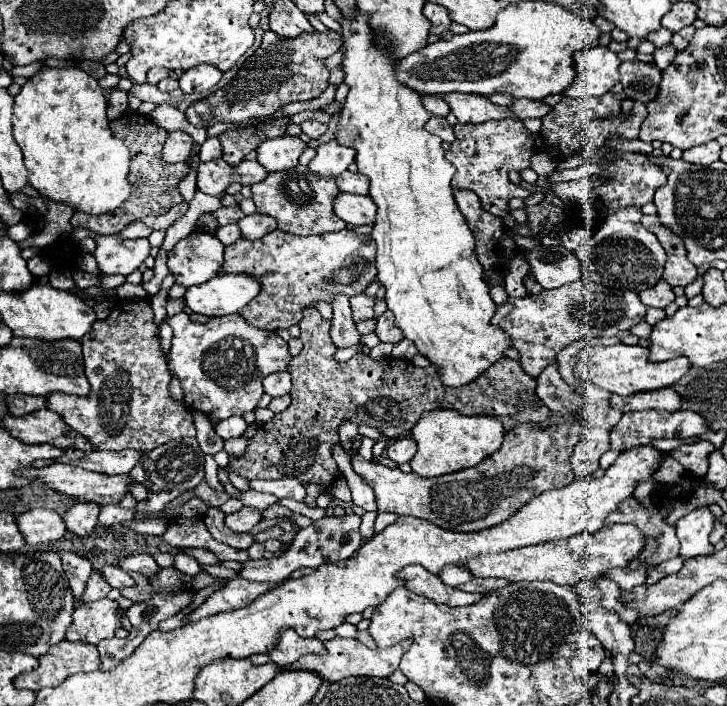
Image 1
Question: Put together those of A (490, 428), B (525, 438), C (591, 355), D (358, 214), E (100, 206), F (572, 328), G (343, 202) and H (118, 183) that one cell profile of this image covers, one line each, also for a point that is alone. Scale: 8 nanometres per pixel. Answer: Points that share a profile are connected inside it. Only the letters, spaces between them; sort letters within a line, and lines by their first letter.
A
B
C
D G
E H
F

